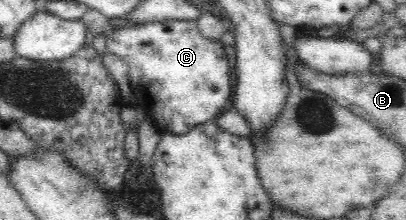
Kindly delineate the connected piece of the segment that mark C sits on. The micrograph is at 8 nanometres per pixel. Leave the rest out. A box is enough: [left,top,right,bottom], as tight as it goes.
[105,20,232,134]

